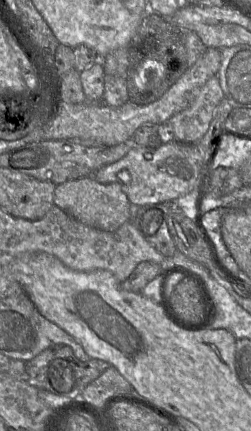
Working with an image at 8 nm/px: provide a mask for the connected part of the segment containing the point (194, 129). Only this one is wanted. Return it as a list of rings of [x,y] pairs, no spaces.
[[[218,76],[211,77],[200,88],[193,103],[168,120],[173,127],[175,140],[189,144],[199,143],[208,131],[214,112],[223,98]]]

